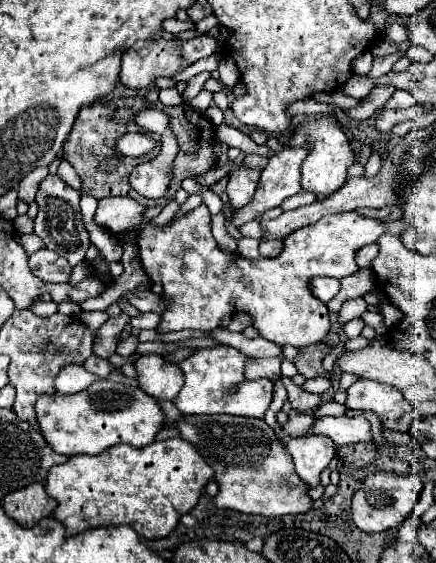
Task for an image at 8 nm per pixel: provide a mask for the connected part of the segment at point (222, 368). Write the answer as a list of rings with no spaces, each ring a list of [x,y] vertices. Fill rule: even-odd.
[[[216,347],[216,349],[198,349],[192,357],[180,361],[180,369],[184,371],[184,387],[174,399],[176,407],[186,415],[240,415],[240,417],[258,417],[264,419],[272,395],[274,383],[270,379],[246,381],[244,377],[244,361],[246,355],[236,351],[234,347]],[[236,385],[236,393],[232,387]]]

